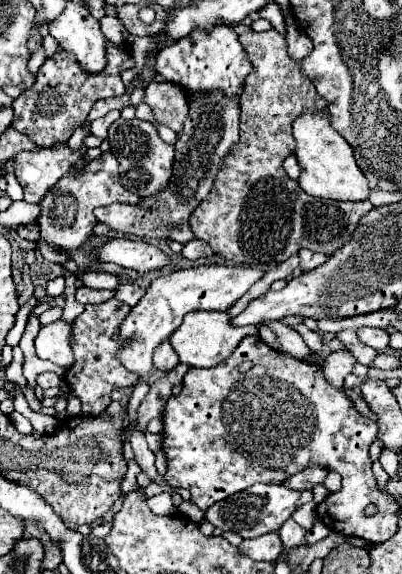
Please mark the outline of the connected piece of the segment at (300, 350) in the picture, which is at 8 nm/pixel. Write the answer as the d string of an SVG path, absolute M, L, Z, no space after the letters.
M275 321L275 323L269 323L269 327L275 331L277 339L279 339L279 345L281 345L281 353L287 353L291 357L299 357L299 359L305 359L311 355L311 349L307 347L307 343L303 341L303 337L295 331L295 329L289 329L287 325Z

